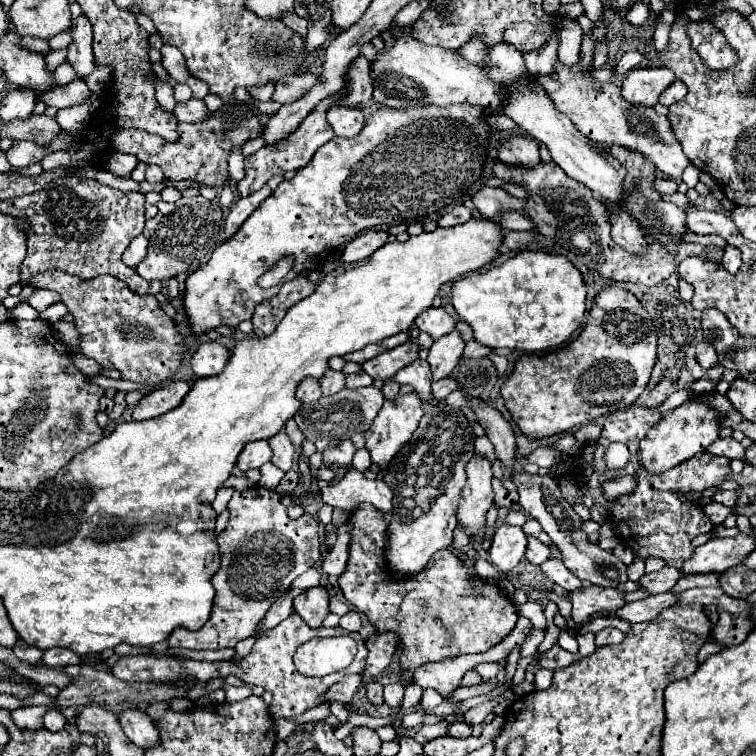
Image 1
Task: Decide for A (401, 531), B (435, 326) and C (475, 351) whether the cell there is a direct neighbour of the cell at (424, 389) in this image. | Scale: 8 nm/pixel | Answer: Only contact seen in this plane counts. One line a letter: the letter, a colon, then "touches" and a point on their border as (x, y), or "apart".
A: touches (432, 404)
B: apart
C: apart

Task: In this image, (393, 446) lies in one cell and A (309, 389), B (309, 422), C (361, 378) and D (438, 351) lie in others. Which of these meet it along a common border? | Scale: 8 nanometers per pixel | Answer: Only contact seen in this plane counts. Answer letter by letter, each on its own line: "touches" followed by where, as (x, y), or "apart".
A: apart
B: touches (374, 416)
C: apart
D: apart

